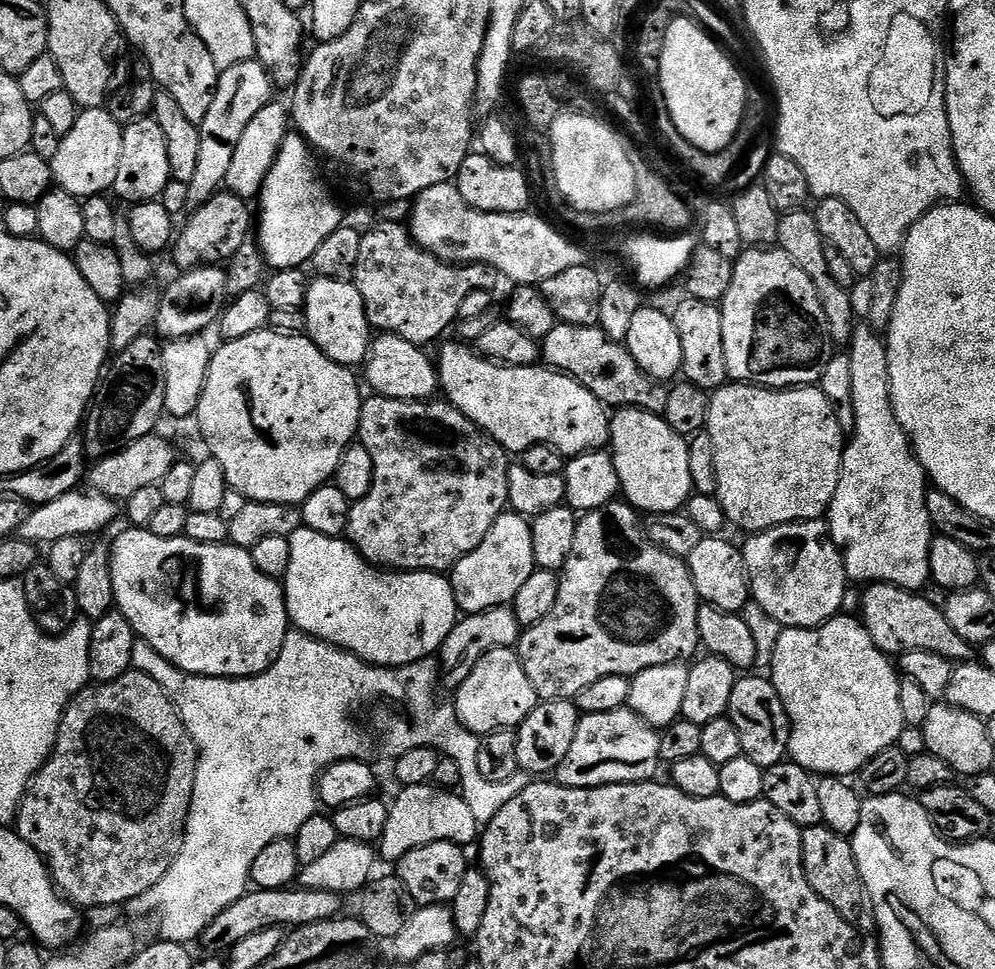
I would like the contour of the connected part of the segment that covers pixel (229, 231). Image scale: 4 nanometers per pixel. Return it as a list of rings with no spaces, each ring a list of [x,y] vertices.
[[[221,190],[216,195],[211,196],[209,200],[201,207],[195,209],[192,217],[184,224],[184,229],[179,229],[174,243],[170,248],[170,257],[177,264],[177,269],[187,270],[190,268],[207,268],[209,266],[227,265],[230,258],[234,258],[235,252],[242,247],[242,242],[250,238],[251,230],[254,228],[254,212],[250,209],[249,201],[238,198],[234,193],[227,190]]]

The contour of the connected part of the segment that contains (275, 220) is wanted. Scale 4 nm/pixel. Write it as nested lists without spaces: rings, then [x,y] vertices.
[[[288,135],[282,142],[264,189],[260,191],[258,243],[264,255],[264,263],[269,269],[303,269],[311,261],[314,250],[318,250],[318,246],[322,246],[322,242],[326,242],[326,238],[330,238],[330,234],[334,234],[334,230],[345,223],[345,213],[328,193],[316,160],[318,161],[317,153],[309,148],[303,136]]]

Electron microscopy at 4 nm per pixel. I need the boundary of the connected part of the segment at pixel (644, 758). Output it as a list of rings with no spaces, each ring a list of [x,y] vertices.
[[[625,706],[606,710],[606,714],[581,715],[574,742],[562,766],[554,773],[555,783],[567,788],[597,788],[607,784],[642,784],[662,767],[660,732],[645,722],[637,712]]]

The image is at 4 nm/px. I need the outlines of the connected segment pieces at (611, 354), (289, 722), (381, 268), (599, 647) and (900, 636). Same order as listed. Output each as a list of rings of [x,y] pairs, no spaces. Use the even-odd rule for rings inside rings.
[[[557,322],[550,334],[546,334],[542,341],[542,360],[547,367],[562,372],[564,375],[577,380],[594,398],[598,398],[601,404],[612,410],[622,408],[641,408],[643,412],[654,412],[662,414],[666,410],[666,398],[668,397],[668,388],[661,381],[653,376],[648,376],[634,362],[630,354],[627,343],[610,338],[599,326],[591,324],[590,326],[578,326],[577,324],[561,324]]]
[[[289,630],[286,634],[286,642],[282,646],[282,654],[278,654],[278,658],[262,674],[239,678],[195,676],[189,672],[182,671],[181,668],[176,668],[170,662],[166,662],[166,658],[162,658],[162,654],[158,654],[158,650],[150,647],[145,640],[137,639],[134,646],[132,668],[150,678],[154,678],[154,682],[158,682],[158,686],[162,686],[162,690],[171,698],[173,706],[178,710],[178,714],[186,726],[186,730],[194,738],[196,751],[200,753],[200,765],[194,778],[194,794],[190,802],[188,825],[184,831],[184,841],[178,858],[174,858],[170,870],[166,870],[166,874],[162,874],[162,878],[158,878],[158,882],[154,886],[150,886],[150,890],[146,894],[128,901],[126,911],[132,916],[148,916],[153,912],[156,915],[157,922],[160,923],[159,939],[169,940],[175,944],[185,946],[191,945],[191,940],[192,943],[199,941],[200,936],[206,930],[206,926],[210,926],[210,922],[214,922],[214,918],[218,918],[218,914],[222,910],[226,910],[226,906],[238,902],[238,898],[242,898],[244,893],[249,891],[252,867],[254,866],[254,858],[258,858],[258,850],[264,849],[265,846],[270,846],[270,842],[275,840],[286,840],[295,837],[296,832],[302,830],[302,825],[306,823],[306,818],[317,815],[318,781],[321,774],[332,764],[337,764],[343,760],[367,761],[376,740],[380,743],[381,754],[389,756],[389,758],[406,754],[418,746],[434,748],[440,753],[441,757],[447,759],[449,756],[456,763],[457,770],[460,771],[461,789],[459,788],[459,791],[464,797],[466,806],[470,806],[470,811],[474,813],[474,818],[481,826],[490,823],[494,818],[494,814],[498,814],[498,810],[502,810],[502,806],[506,806],[506,802],[510,802],[510,798],[514,798],[520,793],[522,787],[521,777],[517,775],[506,782],[490,782],[482,776],[482,769],[478,766],[478,750],[480,749],[481,737],[477,736],[475,732],[466,730],[466,726],[456,716],[455,707],[451,703],[443,704],[440,701],[440,696],[436,693],[436,680],[432,676],[424,676],[424,667],[426,667],[425,661],[419,660],[401,668],[377,668],[375,664],[367,664],[365,660],[358,658],[353,652],[345,652],[343,648],[336,648],[334,645],[325,642],[325,640],[316,640],[305,632]],[[359,712],[365,712],[372,719],[372,728],[376,731],[376,740],[368,733],[366,725],[356,724],[356,715]]]
[[[377,223],[362,236],[354,283],[366,306],[368,323],[377,333],[428,346],[460,320],[462,302],[474,290],[495,293],[502,284],[498,270],[485,264],[448,264],[419,248],[403,223]]]
[[[613,502],[593,512],[585,512],[579,517],[578,531],[574,534],[574,547],[570,549],[570,558],[564,563],[564,567],[559,573],[558,602],[554,602],[554,610],[550,610],[550,614],[546,614],[546,618],[542,618],[542,622],[538,622],[532,628],[525,628],[520,633],[518,651],[522,670],[526,670],[526,678],[530,678],[530,686],[534,686],[536,695],[541,701],[575,701],[576,696],[582,694],[582,690],[586,690],[586,686],[598,682],[598,678],[610,678],[611,676],[631,678],[637,676],[642,670],[650,670],[650,666],[666,666],[677,662],[688,662],[697,655],[698,649],[701,647],[700,635],[698,634],[698,610],[702,601],[696,595],[696,587],[692,581],[688,565],[683,559],[668,553],[666,549],[652,544],[642,524],[640,528],[639,519],[641,520],[641,517],[636,509],[627,502]]]
[[[870,584],[863,589],[860,598],[859,619],[864,628],[874,638],[874,642],[880,651],[892,658],[899,658],[905,652],[914,650],[926,650],[927,652],[937,652],[953,662],[968,662],[973,659],[973,645],[967,644],[963,638],[946,622],[943,607],[931,605],[920,592],[908,592],[904,588],[899,588],[893,584]]]

